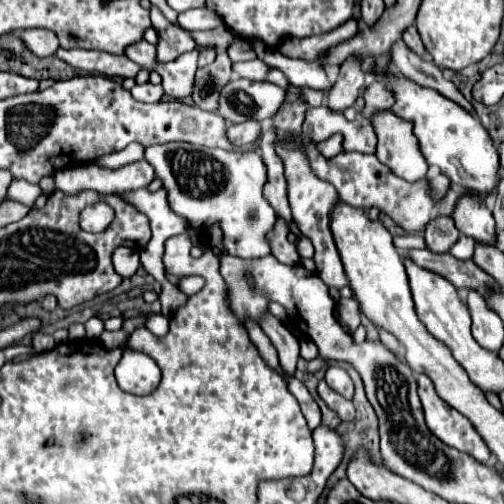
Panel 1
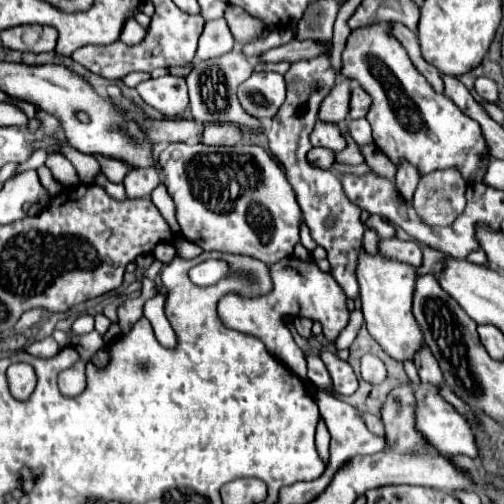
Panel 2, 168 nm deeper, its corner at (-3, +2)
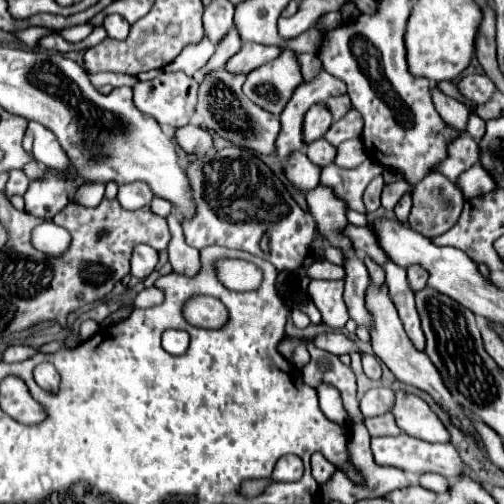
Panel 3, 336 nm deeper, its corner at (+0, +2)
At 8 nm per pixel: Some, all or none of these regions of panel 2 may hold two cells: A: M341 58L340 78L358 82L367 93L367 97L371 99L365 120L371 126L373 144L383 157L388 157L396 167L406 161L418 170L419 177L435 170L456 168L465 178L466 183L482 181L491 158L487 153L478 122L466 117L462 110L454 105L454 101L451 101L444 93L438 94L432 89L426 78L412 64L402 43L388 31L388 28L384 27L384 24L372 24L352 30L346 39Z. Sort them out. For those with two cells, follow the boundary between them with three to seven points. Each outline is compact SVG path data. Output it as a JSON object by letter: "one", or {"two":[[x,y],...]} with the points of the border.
{"A":"one"}

